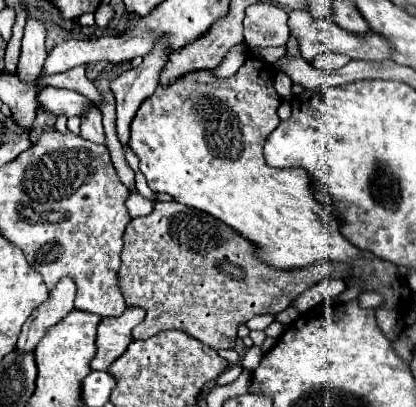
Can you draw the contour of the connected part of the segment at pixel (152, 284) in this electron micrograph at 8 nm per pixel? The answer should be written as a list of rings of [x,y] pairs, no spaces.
[[[161,202],[161,208],[153,208],[149,216],[133,218],[125,228],[121,268],[117,276],[125,304],[139,306],[147,312],[143,322],[133,328],[135,340],[147,340],[159,334],[161,330],[177,328],[185,330],[199,342],[205,342],[215,350],[221,350],[235,346],[237,328],[247,320],[251,320],[253,316],[279,314],[287,306],[291,306],[291,302],[309,286],[325,280],[327,276],[333,278],[345,276],[345,272],[347,272],[345,266],[333,262],[317,262],[301,270],[277,272],[267,264],[261,264],[261,260],[253,256],[253,246],[221,220],[201,210],[183,206],[179,202]]]

